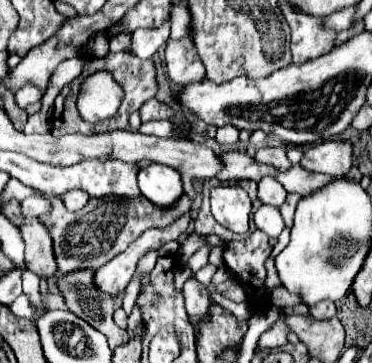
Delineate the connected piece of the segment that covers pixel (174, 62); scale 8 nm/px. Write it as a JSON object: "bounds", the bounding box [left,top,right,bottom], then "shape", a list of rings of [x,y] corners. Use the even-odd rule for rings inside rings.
{"bounds":[166,37,204,87],"shape":[[[190,37],[180,41],[168,41],[166,45],[166,69],[170,81],[188,87],[188,83],[198,83],[204,79],[204,65],[196,55]]]}

